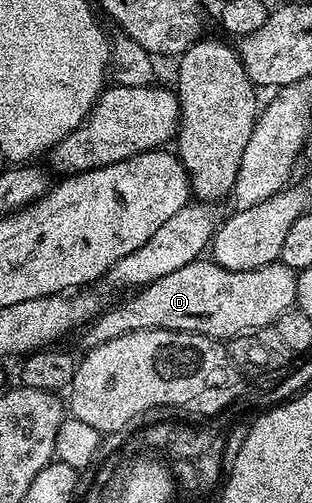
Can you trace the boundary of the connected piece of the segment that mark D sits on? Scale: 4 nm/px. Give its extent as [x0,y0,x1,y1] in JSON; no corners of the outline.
[79,257,296,348]

